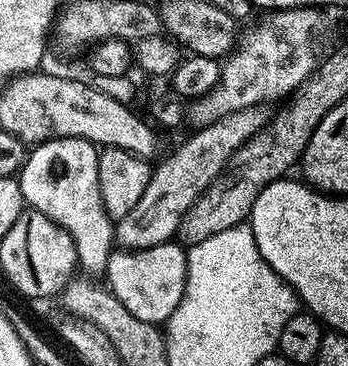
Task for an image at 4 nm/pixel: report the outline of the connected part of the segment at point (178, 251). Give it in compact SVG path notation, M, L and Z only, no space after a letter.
M175 241L153 245L140 251L112 250L105 279L111 282L111 294L133 316L146 323L166 324L173 309L177 309L187 284L187 251Z

